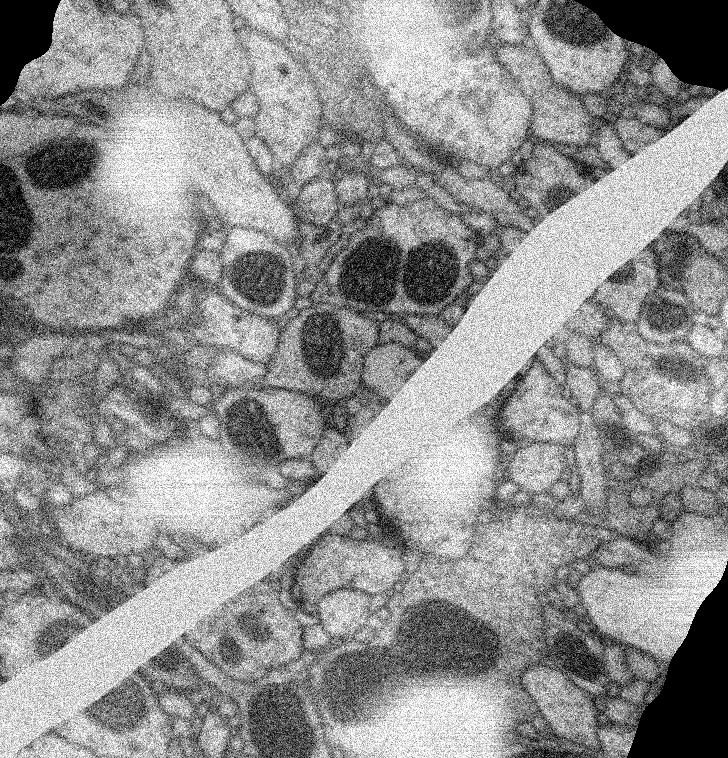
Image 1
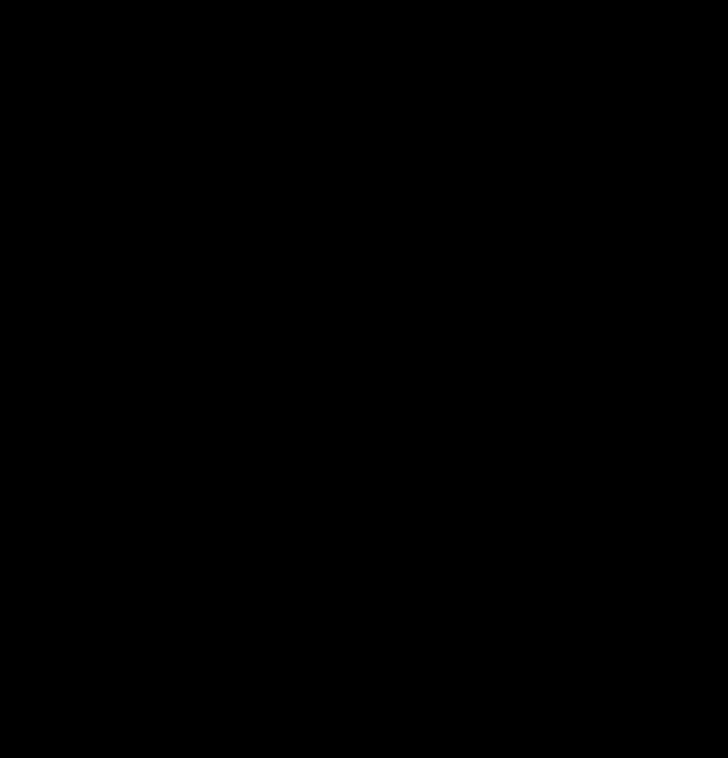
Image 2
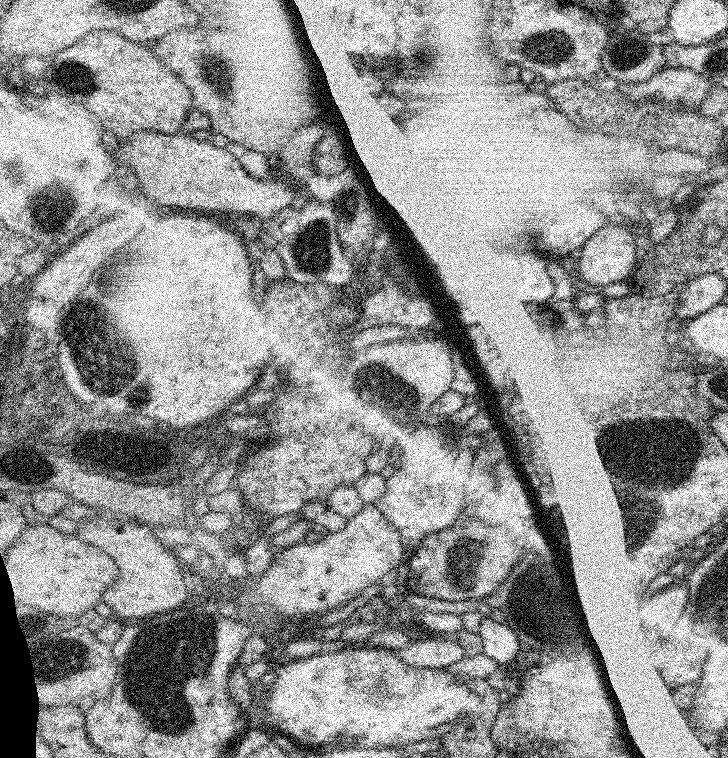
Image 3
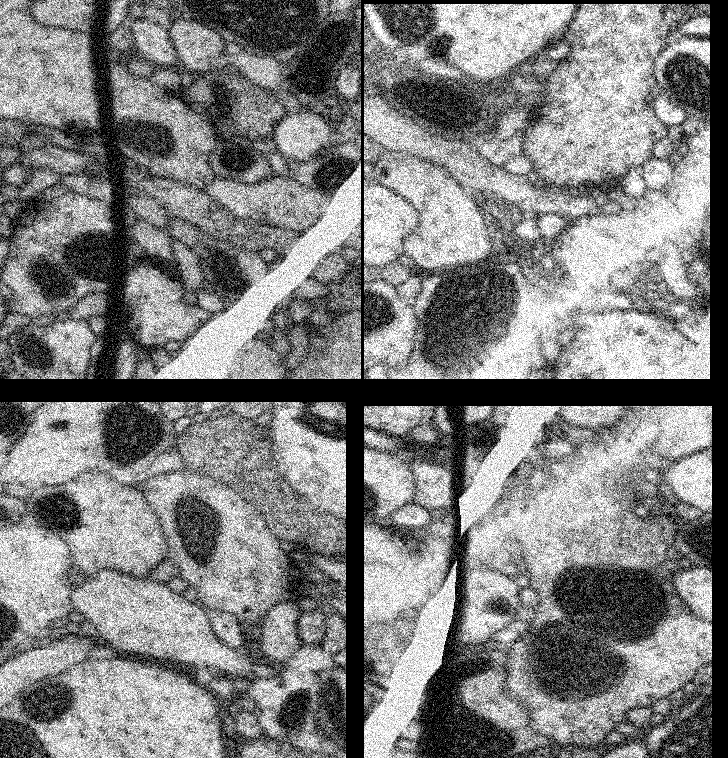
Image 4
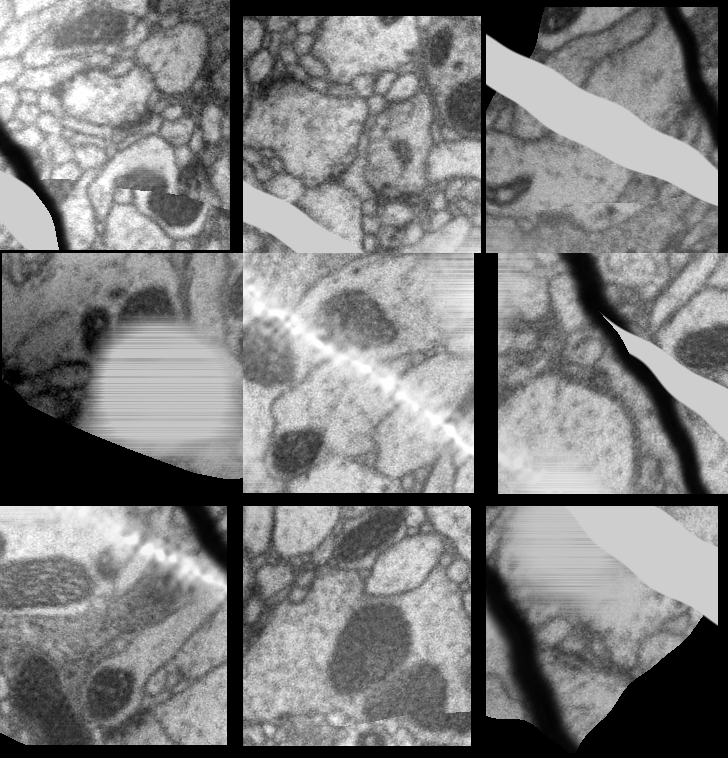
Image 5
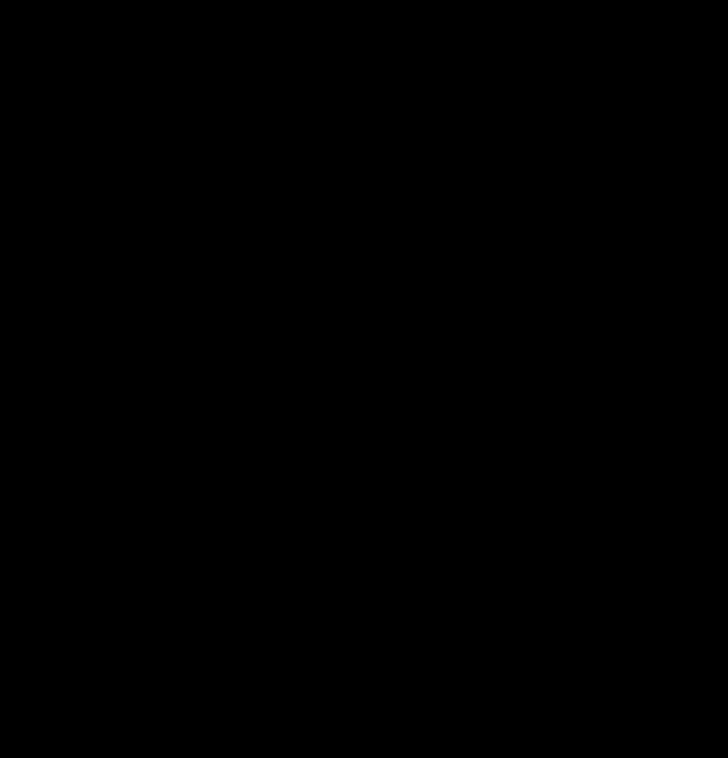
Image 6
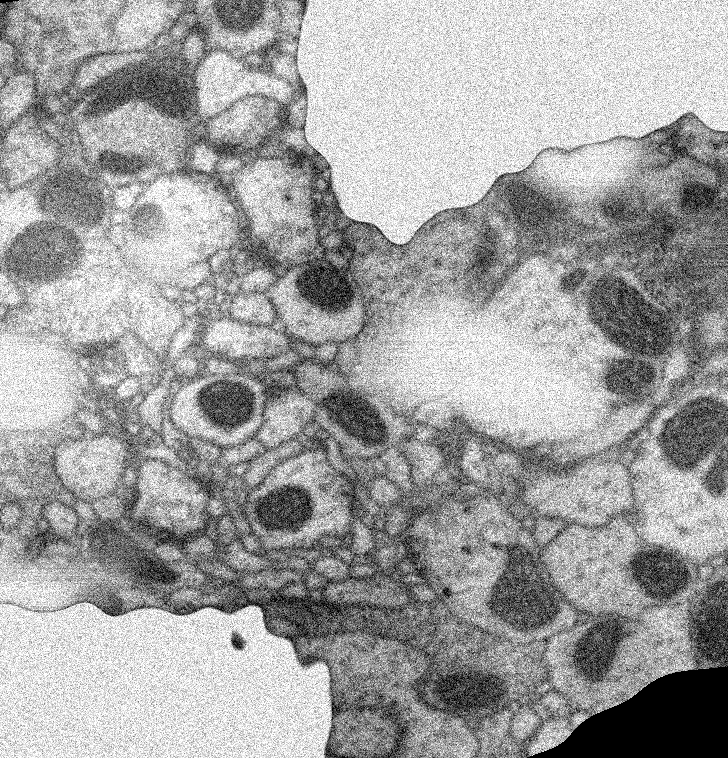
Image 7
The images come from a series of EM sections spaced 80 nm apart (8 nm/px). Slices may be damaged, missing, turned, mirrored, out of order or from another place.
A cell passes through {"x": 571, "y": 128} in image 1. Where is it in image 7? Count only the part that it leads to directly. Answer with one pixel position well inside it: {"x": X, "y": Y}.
{"x": 370, "y": 733}

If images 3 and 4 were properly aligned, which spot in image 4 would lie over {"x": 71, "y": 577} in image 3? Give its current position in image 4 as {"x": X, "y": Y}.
{"x": 378, "y": 225}

